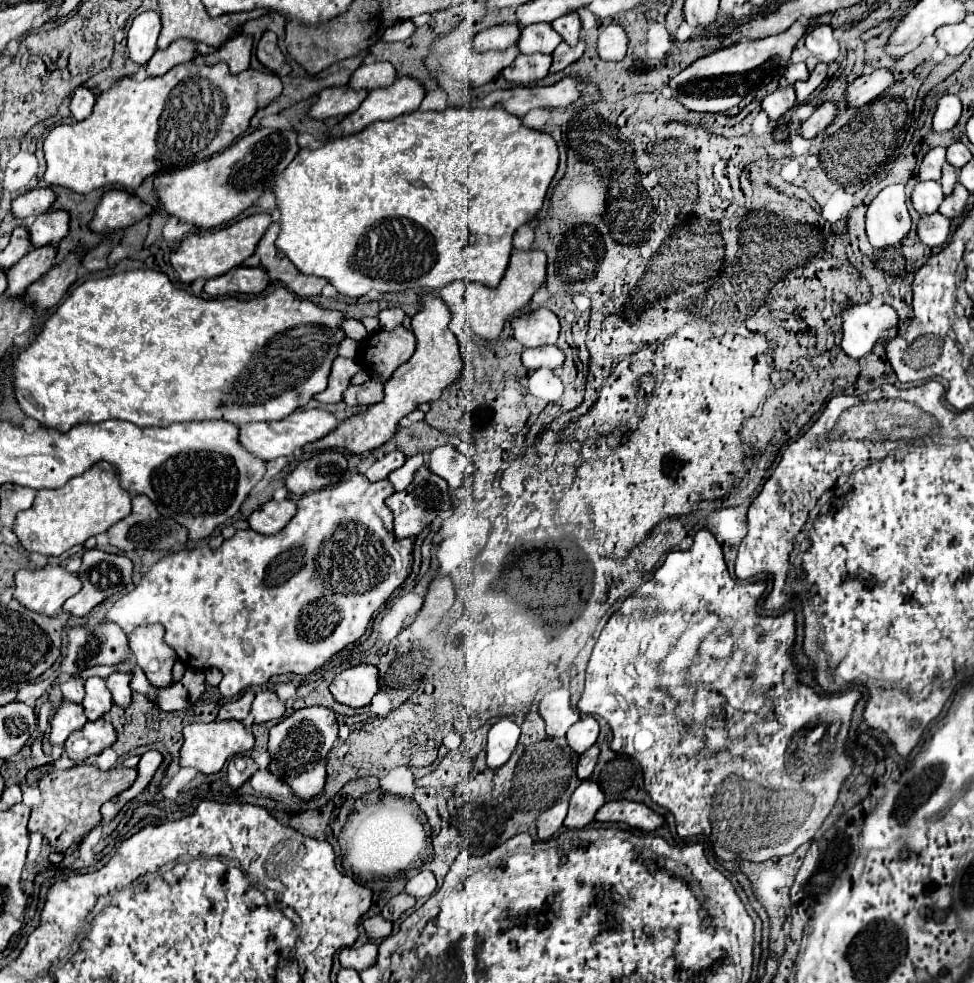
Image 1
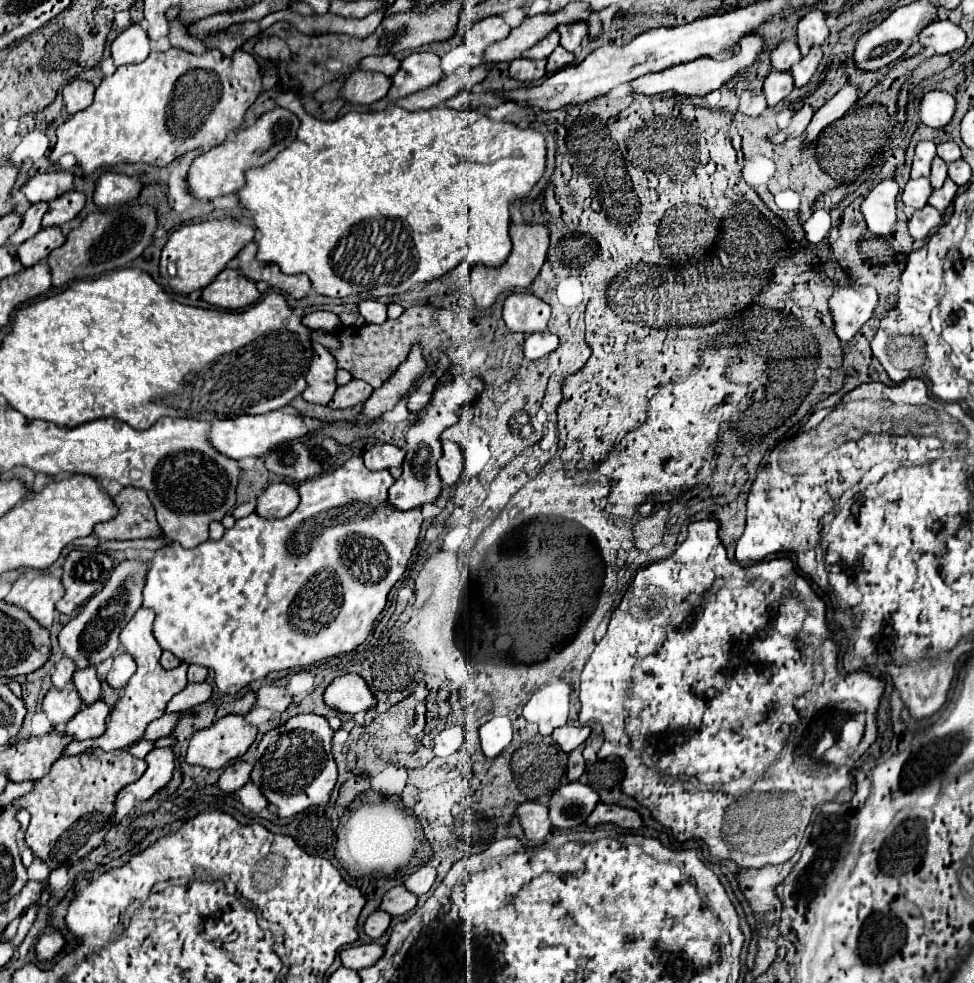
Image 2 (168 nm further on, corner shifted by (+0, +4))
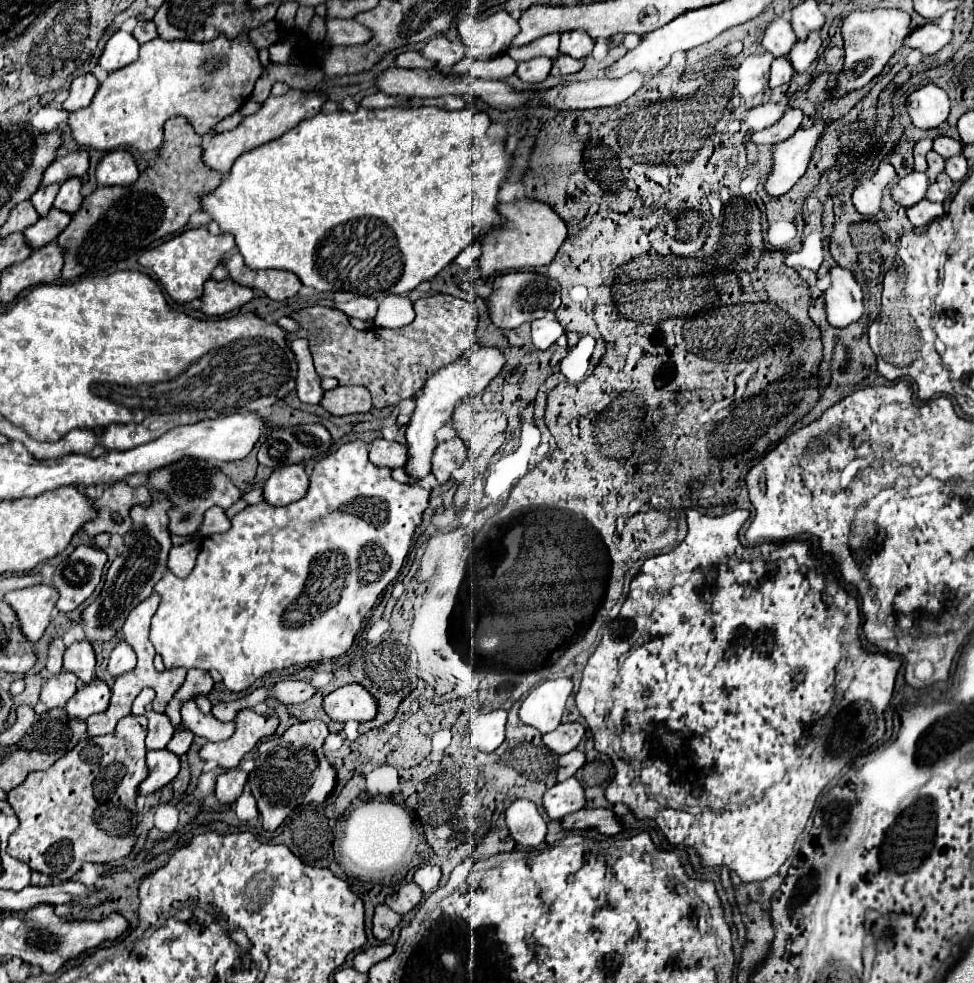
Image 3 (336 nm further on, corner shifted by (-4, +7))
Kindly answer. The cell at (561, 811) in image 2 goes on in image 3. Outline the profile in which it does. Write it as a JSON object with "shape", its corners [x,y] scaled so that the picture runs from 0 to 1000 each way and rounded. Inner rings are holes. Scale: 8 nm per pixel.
{"shape":[[[582,791],[576,798],[570,798],[557,808],[557,822],[566,834],[576,834],[578,830],[592,826],[601,820],[599,800],[592,791]]]}

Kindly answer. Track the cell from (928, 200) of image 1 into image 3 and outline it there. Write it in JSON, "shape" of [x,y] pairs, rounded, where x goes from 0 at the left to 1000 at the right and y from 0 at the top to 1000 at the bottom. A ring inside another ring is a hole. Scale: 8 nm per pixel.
{"shape":[[[933,175],[915,189],[915,199],[927,212],[935,212],[939,205],[950,201],[952,191],[954,191],[954,183],[950,175]]]}

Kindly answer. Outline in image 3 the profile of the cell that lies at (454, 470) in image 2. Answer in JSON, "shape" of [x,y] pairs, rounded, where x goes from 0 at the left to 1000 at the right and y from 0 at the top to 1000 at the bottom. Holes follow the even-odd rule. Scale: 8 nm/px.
{"shape":[[[471,444],[459,450],[453,450],[445,460],[443,482],[449,486],[451,492],[457,492],[463,486],[463,480],[471,476],[479,468],[479,464],[482,464],[482,458]]]}

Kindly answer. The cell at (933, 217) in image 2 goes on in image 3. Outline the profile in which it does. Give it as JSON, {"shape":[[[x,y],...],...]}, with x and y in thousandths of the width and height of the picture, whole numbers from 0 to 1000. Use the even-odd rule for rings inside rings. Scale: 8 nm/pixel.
{"shape":[[[948,201],[948,203],[941,205],[939,210],[931,212],[931,220],[933,220],[933,224],[935,224],[935,228],[937,228],[939,232],[952,230],[952,228],[956,228],[958,224],[962,224],[962,222],[968,220],[968,210],[966,210],[964,205],[954,205],[954,203]]]}

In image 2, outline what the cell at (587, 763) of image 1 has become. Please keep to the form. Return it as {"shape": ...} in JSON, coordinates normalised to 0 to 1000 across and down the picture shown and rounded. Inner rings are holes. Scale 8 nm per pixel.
{"shape":[[[592,760],[590,764],[586,764],[586,766],[584,766],[582,790],[584,790],[586,795],[592,795],[592,792],[599,788],[599,784],[601,784],[601,772],[599,772],[597,764],[599,764],[599,760]]]}

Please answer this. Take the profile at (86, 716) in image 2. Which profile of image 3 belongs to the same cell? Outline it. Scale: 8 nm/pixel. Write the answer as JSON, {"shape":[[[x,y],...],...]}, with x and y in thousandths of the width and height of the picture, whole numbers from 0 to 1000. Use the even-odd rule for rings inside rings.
{"shape":[[[98,690],[75,706],[75,710],[67,716],[67,722],[87,732],[93,726],[102,726],[104,722],[108,722],[108,718],[112,718],[112,710],[114,710],[112,698],[106,692]]]}

